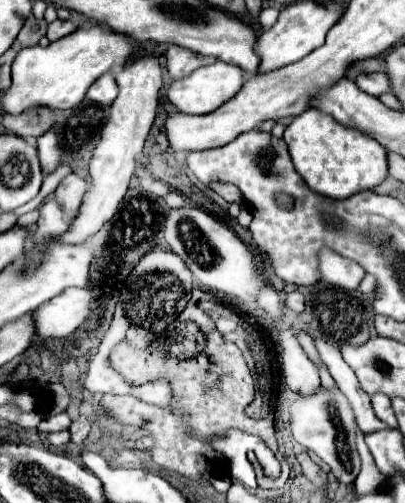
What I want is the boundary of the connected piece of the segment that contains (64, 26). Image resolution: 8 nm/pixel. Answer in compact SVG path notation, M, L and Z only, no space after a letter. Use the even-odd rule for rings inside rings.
M55 19L53 23L49 23L47 25L47 39L49 41L57 41L57 39L61 39L61 37L65 37L65 35L69 35L69 33L73 33L77 29L77 25L73 23L73 21L63 21L63 19Z

